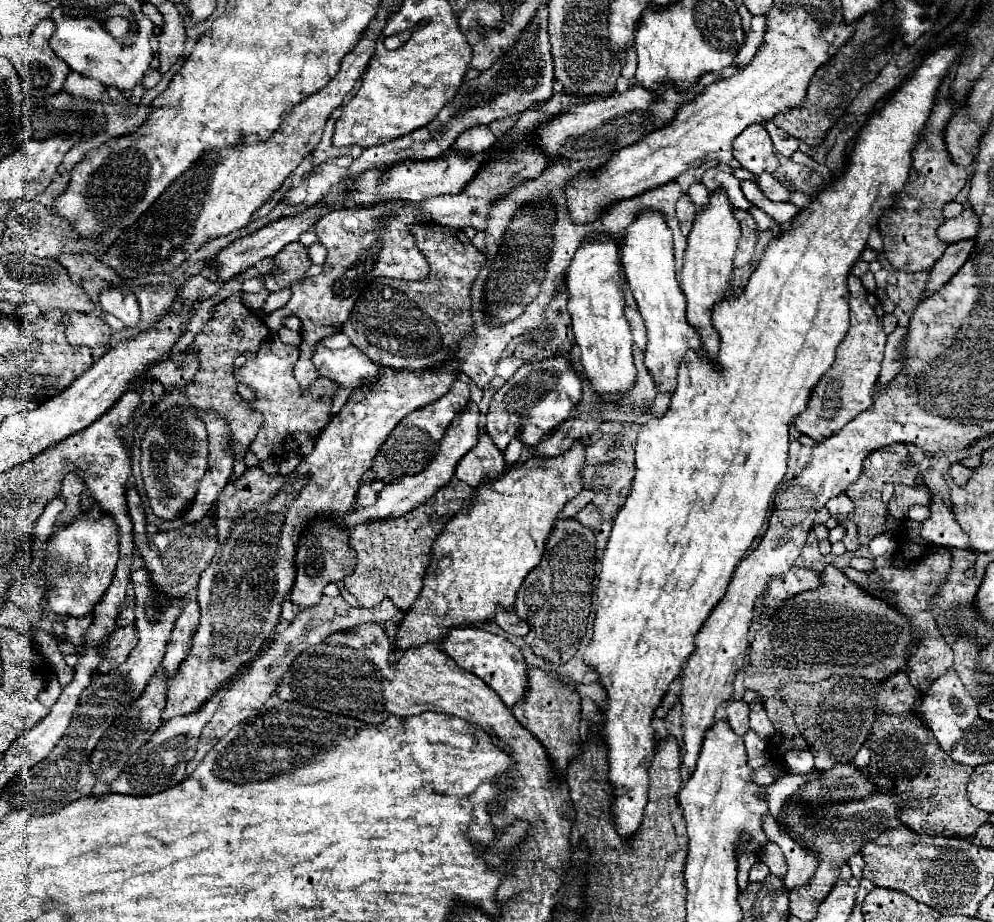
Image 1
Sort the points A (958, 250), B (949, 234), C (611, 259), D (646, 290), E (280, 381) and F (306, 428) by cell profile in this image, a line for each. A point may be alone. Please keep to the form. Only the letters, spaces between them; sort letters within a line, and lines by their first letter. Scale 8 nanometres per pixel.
A
B
C
D
E F

